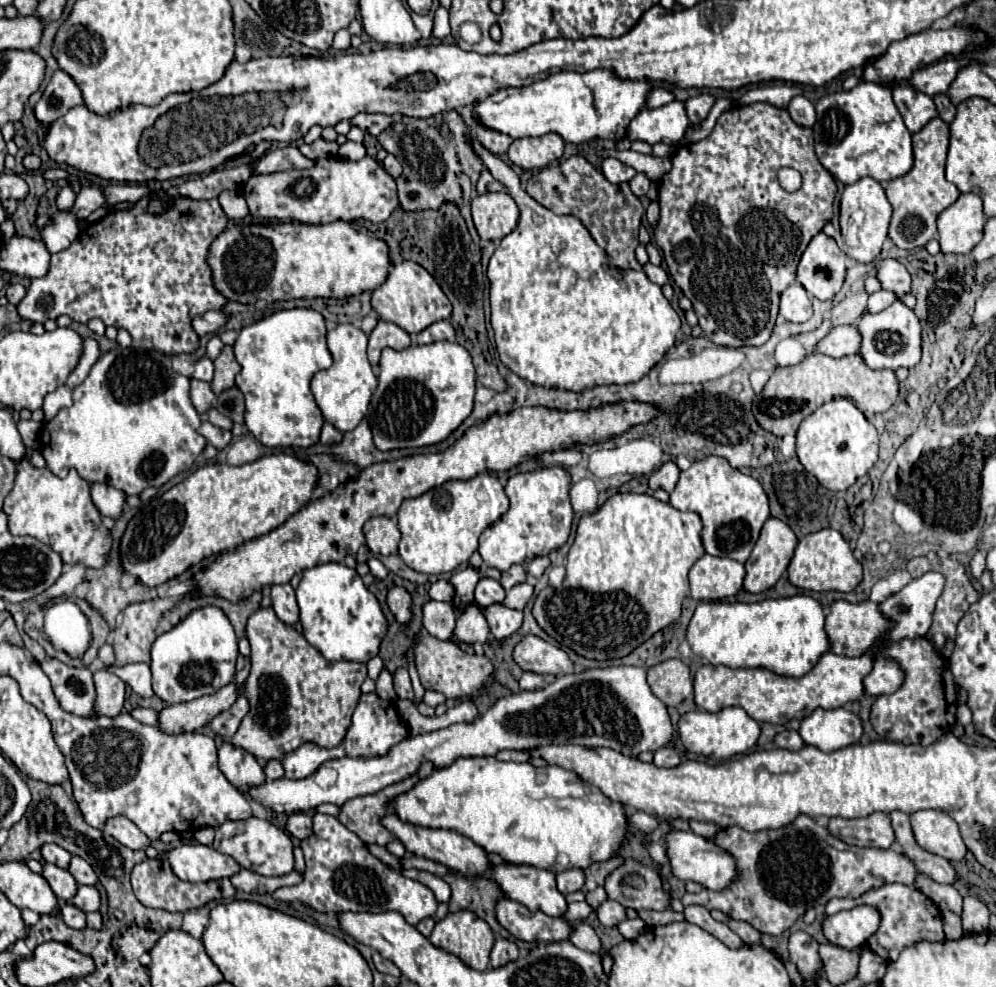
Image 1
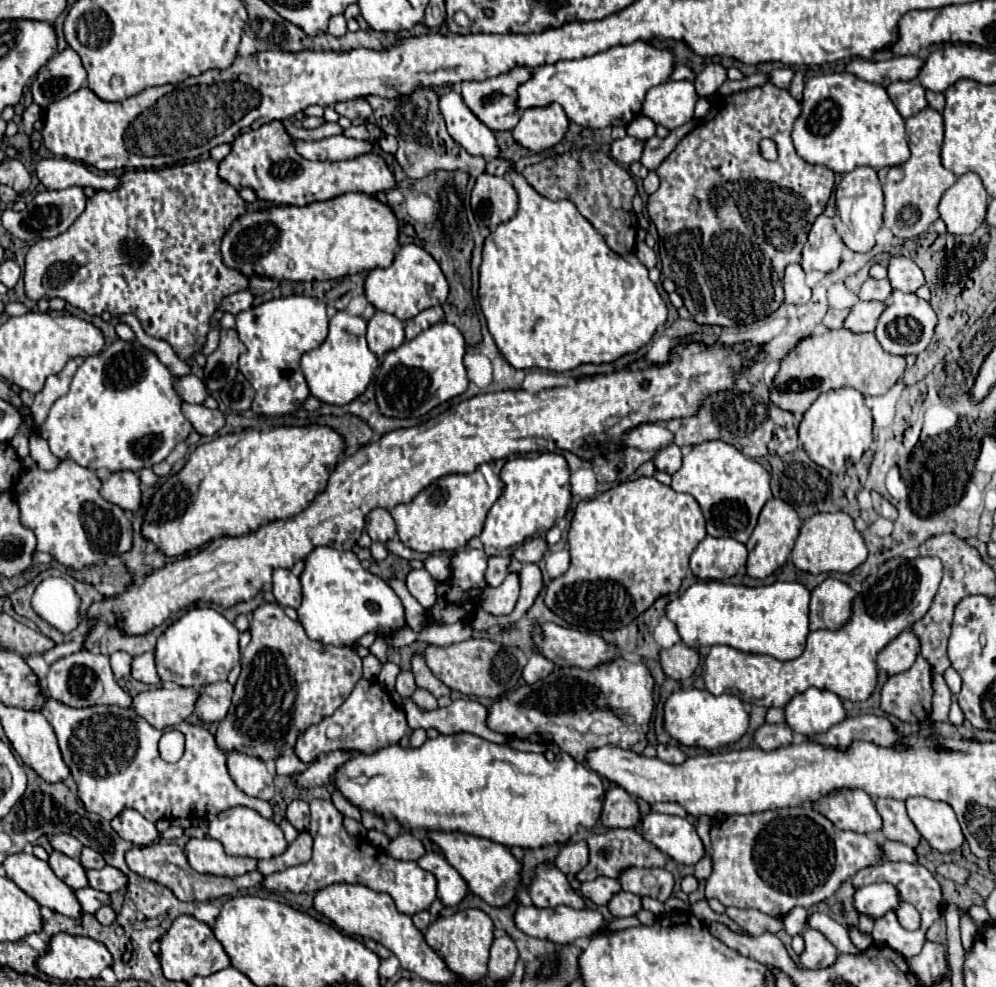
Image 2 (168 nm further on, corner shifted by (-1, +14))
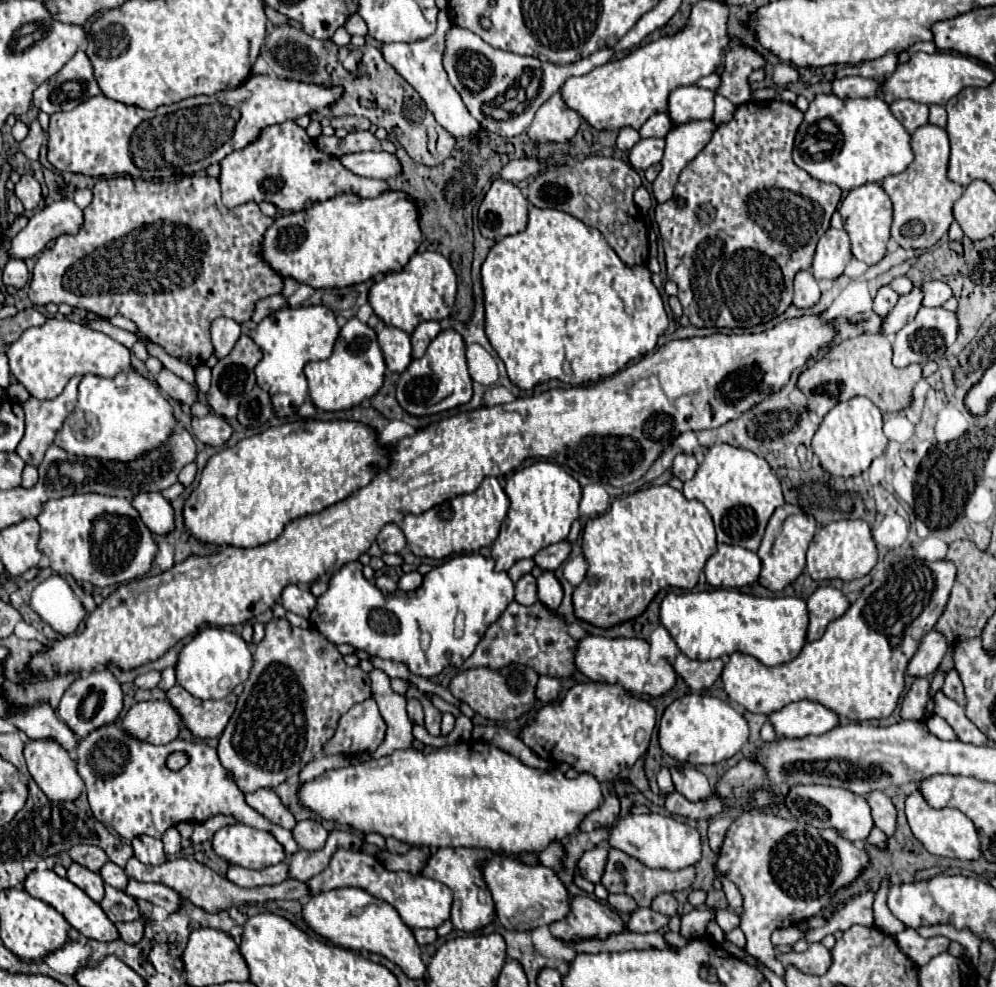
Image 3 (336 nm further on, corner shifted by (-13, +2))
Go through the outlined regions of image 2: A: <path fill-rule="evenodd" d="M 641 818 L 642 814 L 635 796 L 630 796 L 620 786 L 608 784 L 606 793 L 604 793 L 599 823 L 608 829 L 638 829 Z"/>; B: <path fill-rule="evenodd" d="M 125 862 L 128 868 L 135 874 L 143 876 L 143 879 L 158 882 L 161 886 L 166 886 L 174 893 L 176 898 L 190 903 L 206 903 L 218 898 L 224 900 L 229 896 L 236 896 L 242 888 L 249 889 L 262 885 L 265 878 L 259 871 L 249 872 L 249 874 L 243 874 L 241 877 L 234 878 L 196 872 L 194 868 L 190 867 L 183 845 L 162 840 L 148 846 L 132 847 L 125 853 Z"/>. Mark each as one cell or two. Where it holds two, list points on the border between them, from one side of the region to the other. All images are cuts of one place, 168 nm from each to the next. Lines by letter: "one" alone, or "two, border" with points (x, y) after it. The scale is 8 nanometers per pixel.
A: one
B: one

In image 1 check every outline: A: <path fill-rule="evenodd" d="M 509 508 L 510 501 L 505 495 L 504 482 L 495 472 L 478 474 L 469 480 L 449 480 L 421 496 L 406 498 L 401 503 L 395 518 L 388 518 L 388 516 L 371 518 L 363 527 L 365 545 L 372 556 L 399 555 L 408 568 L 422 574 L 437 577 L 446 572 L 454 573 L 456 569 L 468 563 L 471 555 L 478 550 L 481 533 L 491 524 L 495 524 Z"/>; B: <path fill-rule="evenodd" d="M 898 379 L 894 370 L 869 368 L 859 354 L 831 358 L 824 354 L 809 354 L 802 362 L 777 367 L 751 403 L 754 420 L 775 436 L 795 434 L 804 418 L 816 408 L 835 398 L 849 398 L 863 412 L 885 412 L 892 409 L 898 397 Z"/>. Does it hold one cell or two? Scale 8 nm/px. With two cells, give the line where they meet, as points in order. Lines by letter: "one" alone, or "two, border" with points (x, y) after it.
A: two, border (395, 518), (400, 532), (397, 547), (398, 554)
B: one

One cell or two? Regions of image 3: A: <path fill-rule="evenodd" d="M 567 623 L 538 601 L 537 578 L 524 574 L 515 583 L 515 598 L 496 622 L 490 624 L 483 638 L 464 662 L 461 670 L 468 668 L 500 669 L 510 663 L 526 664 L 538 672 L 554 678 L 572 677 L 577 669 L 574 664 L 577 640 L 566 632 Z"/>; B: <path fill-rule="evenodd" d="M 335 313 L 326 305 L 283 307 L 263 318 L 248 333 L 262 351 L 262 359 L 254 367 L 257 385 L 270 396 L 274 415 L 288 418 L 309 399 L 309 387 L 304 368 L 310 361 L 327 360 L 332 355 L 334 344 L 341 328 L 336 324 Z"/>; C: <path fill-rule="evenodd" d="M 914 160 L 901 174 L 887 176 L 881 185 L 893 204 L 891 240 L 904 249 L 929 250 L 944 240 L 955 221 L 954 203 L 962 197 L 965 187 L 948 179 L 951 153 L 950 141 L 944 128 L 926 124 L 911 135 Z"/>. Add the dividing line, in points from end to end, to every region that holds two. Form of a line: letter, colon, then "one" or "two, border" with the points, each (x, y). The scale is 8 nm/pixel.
A: two, border (514, 601), (523, 605), (530, 605), (538, 601)
B: one
C: one

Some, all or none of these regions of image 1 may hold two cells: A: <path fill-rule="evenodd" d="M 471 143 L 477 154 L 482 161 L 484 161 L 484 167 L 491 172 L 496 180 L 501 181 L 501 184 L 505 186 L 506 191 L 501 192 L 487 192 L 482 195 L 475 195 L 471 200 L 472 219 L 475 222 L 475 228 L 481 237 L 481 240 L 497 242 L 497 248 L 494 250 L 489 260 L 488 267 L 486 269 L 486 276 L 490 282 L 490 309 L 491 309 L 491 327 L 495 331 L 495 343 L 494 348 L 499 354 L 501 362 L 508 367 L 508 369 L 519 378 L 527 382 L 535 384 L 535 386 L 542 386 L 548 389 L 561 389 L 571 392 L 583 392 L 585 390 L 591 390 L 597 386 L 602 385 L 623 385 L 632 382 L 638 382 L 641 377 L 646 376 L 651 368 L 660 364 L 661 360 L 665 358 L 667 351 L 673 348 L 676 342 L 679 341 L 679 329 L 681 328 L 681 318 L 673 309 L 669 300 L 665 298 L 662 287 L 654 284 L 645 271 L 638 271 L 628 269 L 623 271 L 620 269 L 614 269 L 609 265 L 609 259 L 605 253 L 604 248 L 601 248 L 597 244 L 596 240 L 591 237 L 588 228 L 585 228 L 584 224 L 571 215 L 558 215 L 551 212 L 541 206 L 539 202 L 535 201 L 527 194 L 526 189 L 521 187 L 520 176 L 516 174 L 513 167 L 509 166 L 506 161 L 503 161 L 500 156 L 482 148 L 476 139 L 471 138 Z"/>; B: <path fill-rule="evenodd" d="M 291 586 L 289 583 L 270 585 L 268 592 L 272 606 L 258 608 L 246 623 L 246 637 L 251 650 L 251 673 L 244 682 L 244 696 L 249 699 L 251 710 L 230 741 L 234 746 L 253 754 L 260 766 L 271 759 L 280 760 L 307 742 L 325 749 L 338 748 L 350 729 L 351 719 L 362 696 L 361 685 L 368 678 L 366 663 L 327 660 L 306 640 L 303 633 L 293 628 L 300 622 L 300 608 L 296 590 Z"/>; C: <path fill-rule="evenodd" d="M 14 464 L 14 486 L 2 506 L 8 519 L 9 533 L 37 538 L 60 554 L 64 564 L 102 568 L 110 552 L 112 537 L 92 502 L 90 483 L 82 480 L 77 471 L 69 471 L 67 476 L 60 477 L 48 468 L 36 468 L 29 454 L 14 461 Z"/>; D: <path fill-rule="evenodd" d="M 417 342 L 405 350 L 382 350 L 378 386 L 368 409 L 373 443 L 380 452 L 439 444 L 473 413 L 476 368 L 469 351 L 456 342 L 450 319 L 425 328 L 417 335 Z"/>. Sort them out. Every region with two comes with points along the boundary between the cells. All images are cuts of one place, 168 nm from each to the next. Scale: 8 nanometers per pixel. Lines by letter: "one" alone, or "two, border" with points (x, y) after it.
A: two, border (505, 191), (516, 204), (519, 210), (519, 217), (516, 226), (497, 242)
B: two, border (272, 606), (274, 613), (292, 626)
C: one
D: two, border (455, 341), (438, 340), (430, 343), (418, 343)

